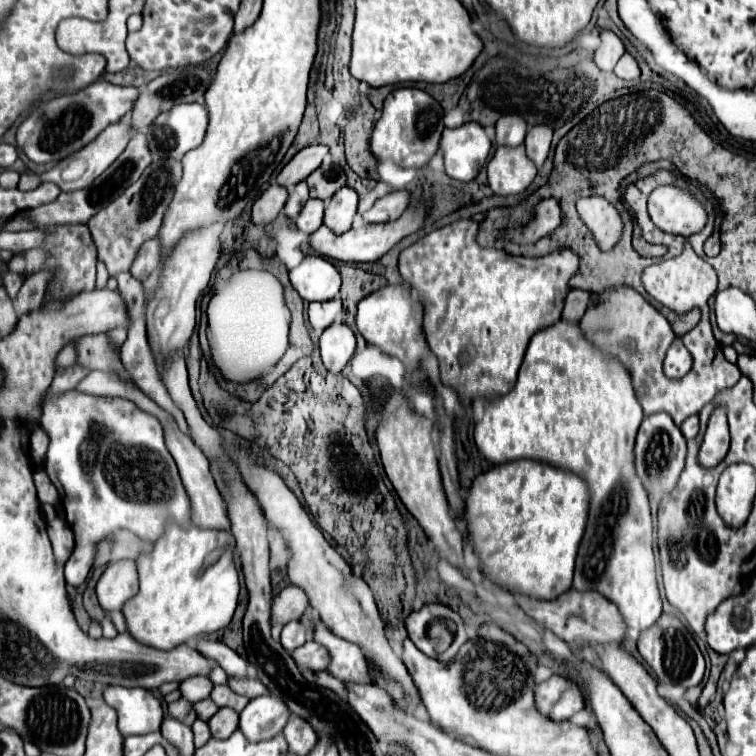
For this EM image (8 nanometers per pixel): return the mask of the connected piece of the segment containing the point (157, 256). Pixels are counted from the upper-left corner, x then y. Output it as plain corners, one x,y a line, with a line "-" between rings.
151,238
141,246
141,250
131,266
131,274
137,280
145,282
149,278
149,274
159,268
159,262
161,262
161,242
159,242
159,238

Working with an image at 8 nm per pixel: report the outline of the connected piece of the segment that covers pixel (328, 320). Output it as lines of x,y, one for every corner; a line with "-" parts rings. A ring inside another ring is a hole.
333,298
327,302
311,302
307,314
309,314
309,324
315,330
323,332
327,326
331,326
337,320
337,316
341,316
341,300

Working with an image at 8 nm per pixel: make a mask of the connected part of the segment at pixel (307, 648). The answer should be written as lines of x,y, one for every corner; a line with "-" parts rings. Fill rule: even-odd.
305,642
303,646
295,648
291,652
291,658
295,658
295,664
299,668
307,668
307,670
313,670
313,672
319,672
319,670
325,670
327,664
329,664
329,654
327,650
317,644
317,642

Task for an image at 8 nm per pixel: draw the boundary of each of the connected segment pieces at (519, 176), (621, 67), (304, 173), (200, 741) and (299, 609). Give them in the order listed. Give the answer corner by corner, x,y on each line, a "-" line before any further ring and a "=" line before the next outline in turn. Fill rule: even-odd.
523,146
497,148
487,166
489,186
493,194
503,196
523,192
533,182
535,174
537,170
531,166
531,160
527,158
=
625,52
621,56
621,60
617,62
617,66
615,66
615,74
619,78
623,78
623,80
635,80
635,78
639,78
641,70
639,70
639,64
637,64
635,56
631,56
629,52
=
315,144
315,146
307,146
301,152
297,152
291,162
279,172
277,176
277,184
283,188
295,186
297,182
303,182
313,170
317,170
325,158
325,154
329,152
327,146
323,144
=
197,720
197,722
193,724
193,734
195,734
195,748
201,748
201,746
211,738
209,726
207,726
207,722
203,722
203,720
=
297,586
283,588
273,598
273,604
271,604
271,626
275,624
285,626
291,620
299,620
307,610
307,606
309,606
309,598
301,588

